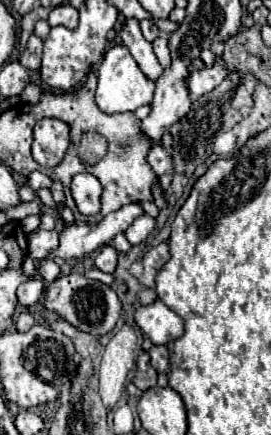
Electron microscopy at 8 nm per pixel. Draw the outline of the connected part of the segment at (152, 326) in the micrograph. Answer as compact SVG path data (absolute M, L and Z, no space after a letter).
M161 300L135 310L135 324L153 344L167 344L183 334L183 320L169 310Z

